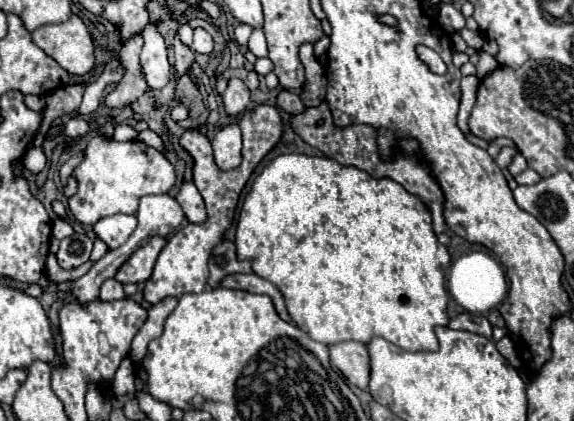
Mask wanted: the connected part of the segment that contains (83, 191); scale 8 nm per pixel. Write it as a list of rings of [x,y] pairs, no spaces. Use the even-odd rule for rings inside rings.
[[[102,136],[92,138],[84,162],[74,168],[72,176],[78,180],[78,192],[68,200],[68,206],[74,218],[82,224],[96,224],[100,218],[112,214],[136,214],[142,196],[168,194],[176,184],[174,166],[162,152],[142,140],[108,142]]]

